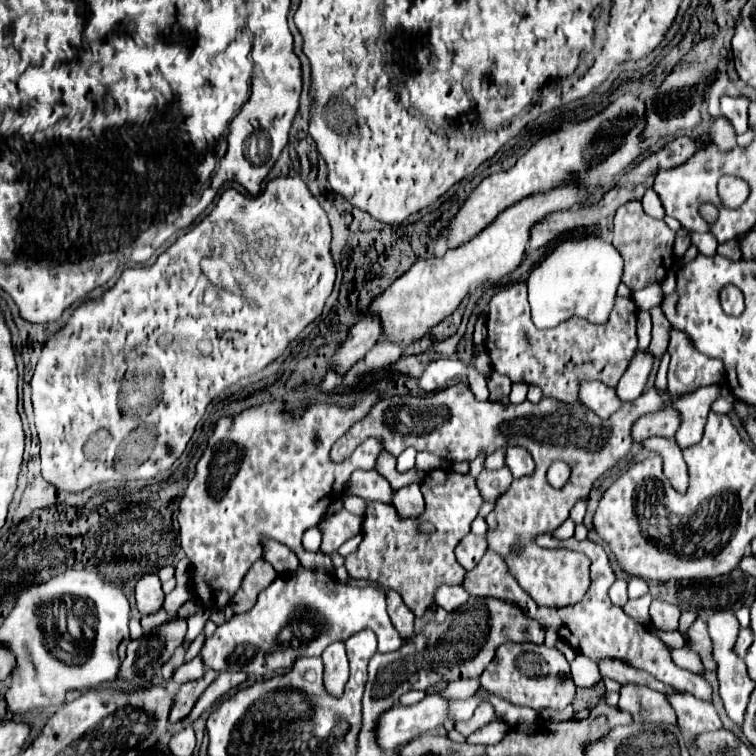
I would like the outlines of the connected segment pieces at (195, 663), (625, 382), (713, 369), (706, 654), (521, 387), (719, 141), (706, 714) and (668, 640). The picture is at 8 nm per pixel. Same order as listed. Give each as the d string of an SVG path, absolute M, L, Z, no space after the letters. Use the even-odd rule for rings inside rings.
M197 656L197 658L181 664L179 668L175 668L173 680L175 680L177 684L185 684L185 682L189 682L189 680L201 678L201 676L203 676L203 670L205 670L205 666L203 666L203 662L201 662L201 656Z
M635 352L635 358L631 362L631 366L627 368L627 372L623 374L623 378L617 384L617 396L621 402L631 402L635 398L641 396L645 384L647 384L647 376L651 372L651 354L649 352Z
M671 330L667 352L671 356L667 384L673 394L687 394L723 380L723 364L691 348L691 342L679 330Z
M697 618L695 624L689 628L688 636L691 643L690 649L703 658L703 664L709 672L715 672L717 666L711 654L711 636L707 634L707 624L701 618Z
M513 384L509 392L509 402L511 404L521 404L527 398L527 386L525 384Z
M717 118L709 130L711 140L721 148L721 150L731 150L735 148L735 130L727 118Z
M673 692L665 694L667 702L677 714L677 726L685 736L697 736L709 730L719 730L723 724L717 716L713 704L697 700L693 694L687 692Z
M653 630L655 632L655 636L659 638L659 640L663 640L669 648L672 649L680 649L685 646L685 640L683 640L683 636L675 630L675 632L663 632L663 630Z

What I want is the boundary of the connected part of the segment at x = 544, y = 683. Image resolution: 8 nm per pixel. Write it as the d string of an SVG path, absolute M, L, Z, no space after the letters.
M507 642L499 646L491 666L481 674L481 686L493 690L495 696L505 698L517 706L529 708L557 708L563 710L573 702L575 684L569 676L569 662L561 652L547 646L531 646L531 642Z

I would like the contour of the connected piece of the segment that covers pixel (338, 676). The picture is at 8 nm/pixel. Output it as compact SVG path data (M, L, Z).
M335 642L335 644L327 646L325 652L321 654L321 658L323 658L323 664L325 664L325 674L323 674L325 690L333 698L341 698L345 684L347 684L347 676L349 676L345 644Z

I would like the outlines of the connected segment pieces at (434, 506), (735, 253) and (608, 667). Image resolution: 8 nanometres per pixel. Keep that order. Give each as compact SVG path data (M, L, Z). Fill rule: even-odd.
M431 470L423 480L423 498L425 498L425 510L421 518L399 518L397 510L391 504L383 502L369 502L363 518L363 542L357 552L349 554L345 558L345 568L353 580L371 580L379 582L395 592L401 594L405 604L413 610L415 616L423 616L427 608L433 606L433 592L441 584L459 584L465 576L465 570L455 560L455 546L457 542L469 534L471 522L477 518L479 508L483 504L483 498L475 486L475 478L471 474L459 474L453 470ZM417 522L433 522L435 534L433 536L419 536L415 532Z
M723 242L723 244L719 244L717 254L727 256L731 260L739 260L741 258L741 250L739 250L739 244L737 242Z
M601 660L601 662L599 662L599 672L601 672L603 676L615 678L615 680L621 682L621 684L625 684L625 682L635 682L635 684L639 684L639 686L649 686L649 688L653 688L653 690L657 690L657 692L673 692L673 688L661 684L661 682L659 682L655 676L651 676L649 672L637 670L637 668L625 664L625 662L621 662L621 660Z

